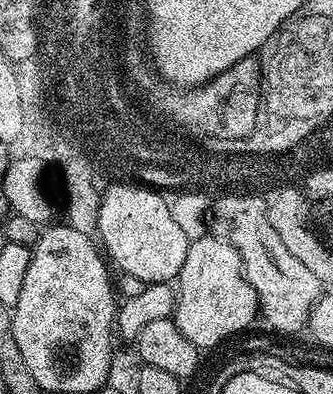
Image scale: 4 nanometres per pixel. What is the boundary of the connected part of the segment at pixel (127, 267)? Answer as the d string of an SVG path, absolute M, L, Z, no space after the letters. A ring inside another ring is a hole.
M121 180L101 195L97 225L99 242L108 261L114 267L117 265L121 274L139 276L139 280L147 284L172 283L183 268L190 243L179 229L181 221L169 218L169 210L161 206L161 198L153 198L153 194L145 194L145 190L128 190L125 181Z

